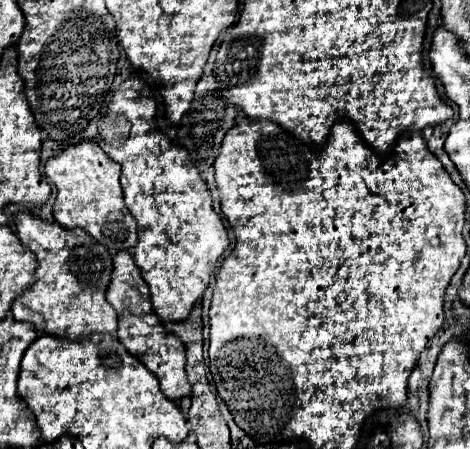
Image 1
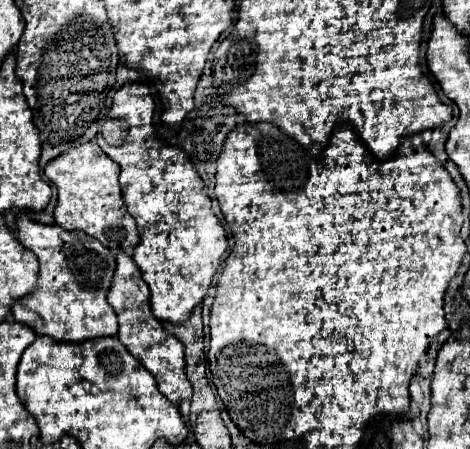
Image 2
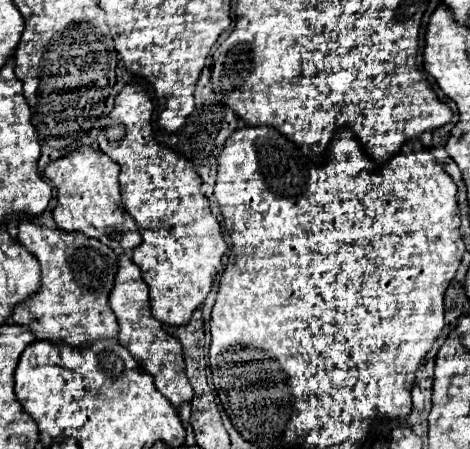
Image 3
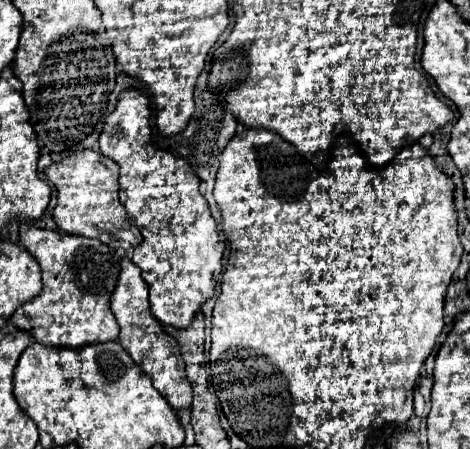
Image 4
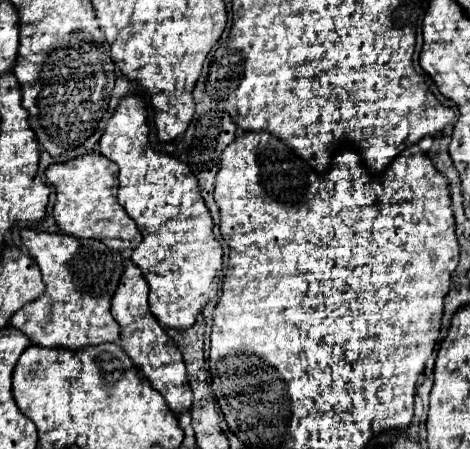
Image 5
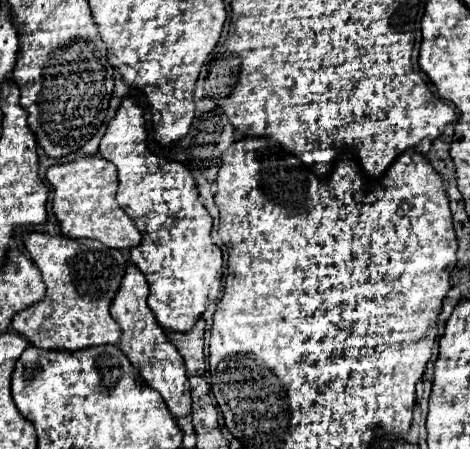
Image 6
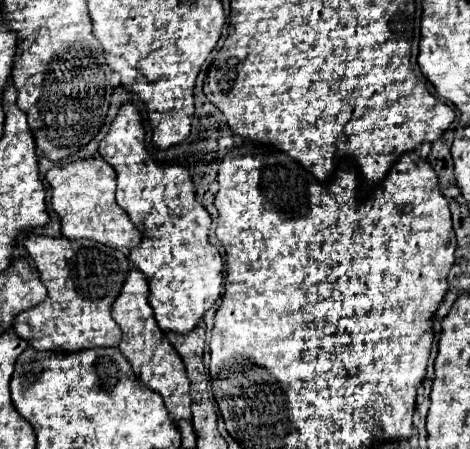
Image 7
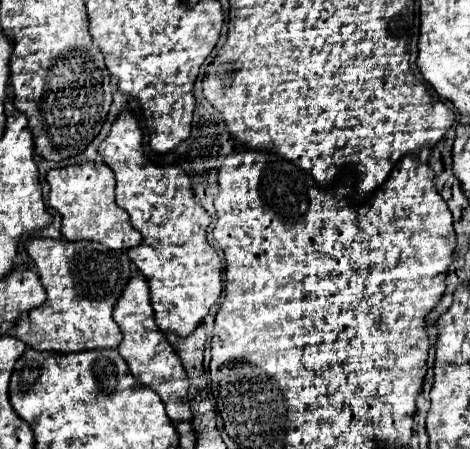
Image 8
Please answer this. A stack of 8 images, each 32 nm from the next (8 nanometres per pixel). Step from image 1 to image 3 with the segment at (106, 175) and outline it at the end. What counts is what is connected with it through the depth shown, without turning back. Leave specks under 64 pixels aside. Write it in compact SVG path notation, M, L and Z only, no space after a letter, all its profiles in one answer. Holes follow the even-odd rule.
M82 148L46 166L44 176L58 190L58 206L54 208L54 222L64 232L82 232L90 238L98 238L106 246L120 246L122 250L132 250L142 242L140 232L122 230L122 222L128 216L120 202L118 188L118 164L106 154L94 148Z

